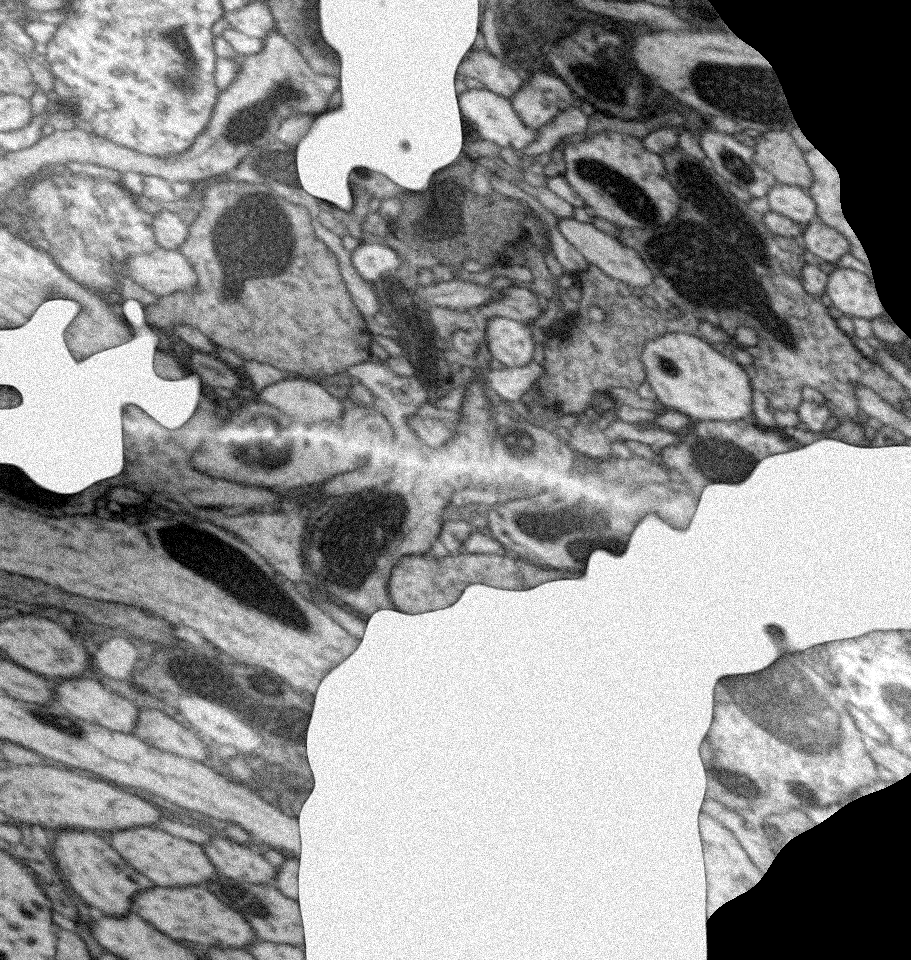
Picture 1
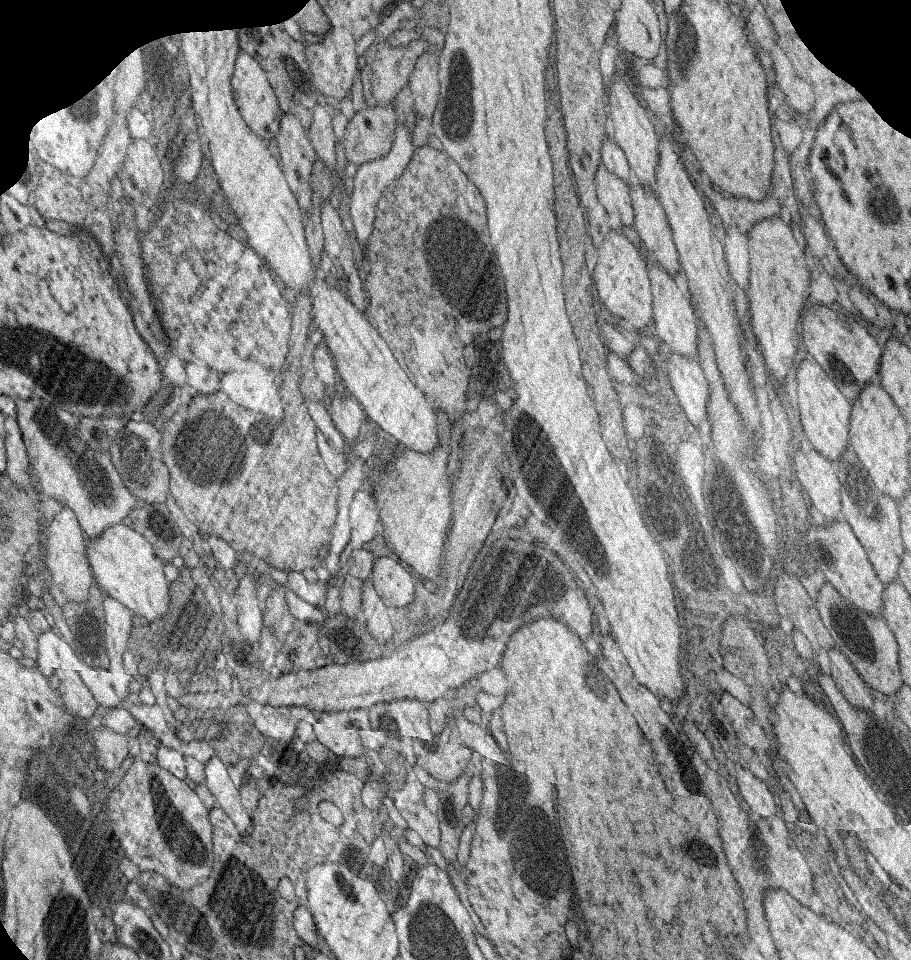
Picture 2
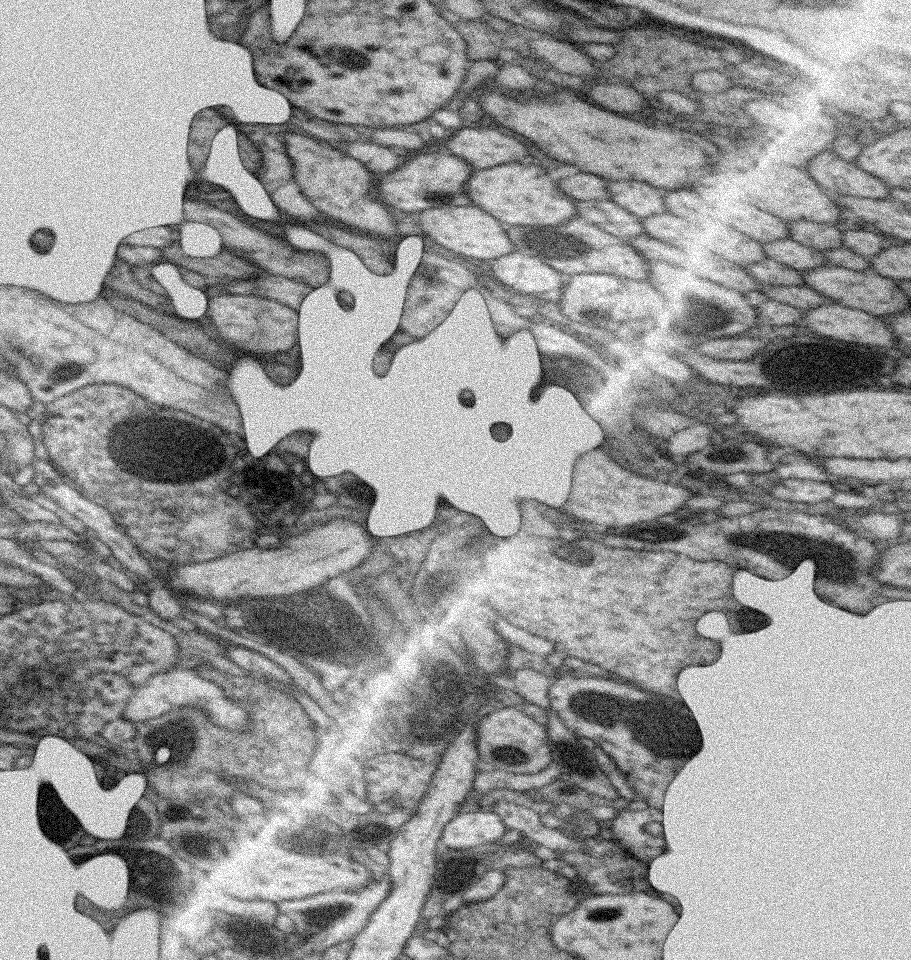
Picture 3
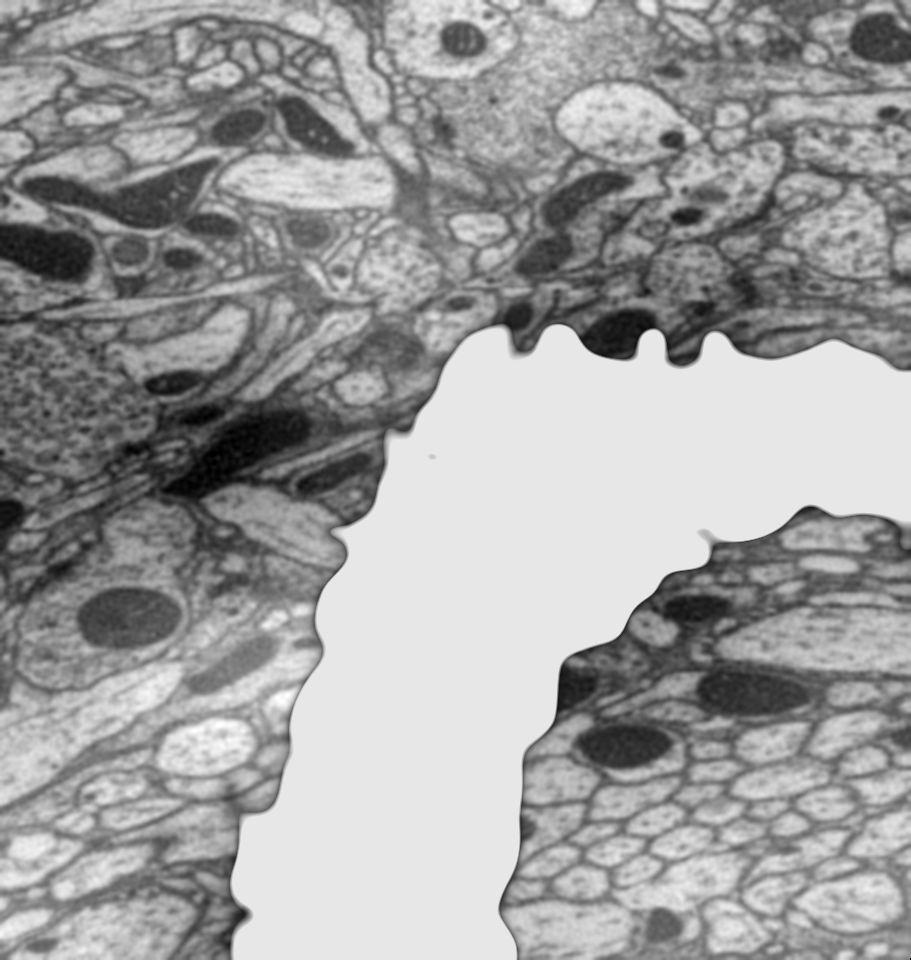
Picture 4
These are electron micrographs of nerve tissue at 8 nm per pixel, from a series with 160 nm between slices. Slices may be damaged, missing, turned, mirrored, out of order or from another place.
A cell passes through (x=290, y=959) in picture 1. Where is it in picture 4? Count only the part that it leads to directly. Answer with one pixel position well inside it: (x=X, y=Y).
(x=553, y=860)

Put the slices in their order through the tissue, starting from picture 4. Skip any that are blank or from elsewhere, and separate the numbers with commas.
4, 3, 2, 1

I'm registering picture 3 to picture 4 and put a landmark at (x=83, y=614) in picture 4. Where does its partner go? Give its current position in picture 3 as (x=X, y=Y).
(x=117, y=452)

